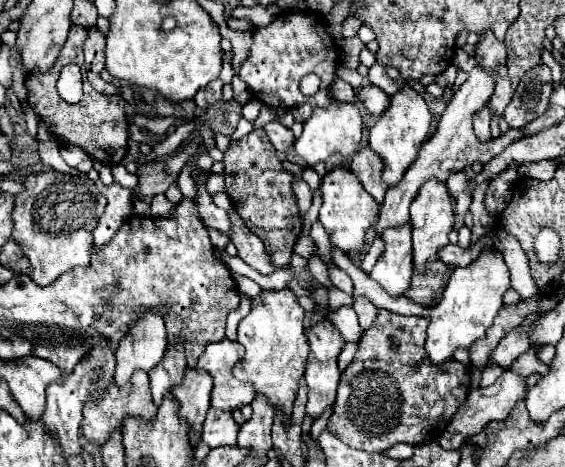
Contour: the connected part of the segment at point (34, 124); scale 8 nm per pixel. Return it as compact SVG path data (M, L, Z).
M24 107L24 113L26 113L26 127L28 127L28 133L36 139L36 131L38 131L38 115L32 111L32 107Z

